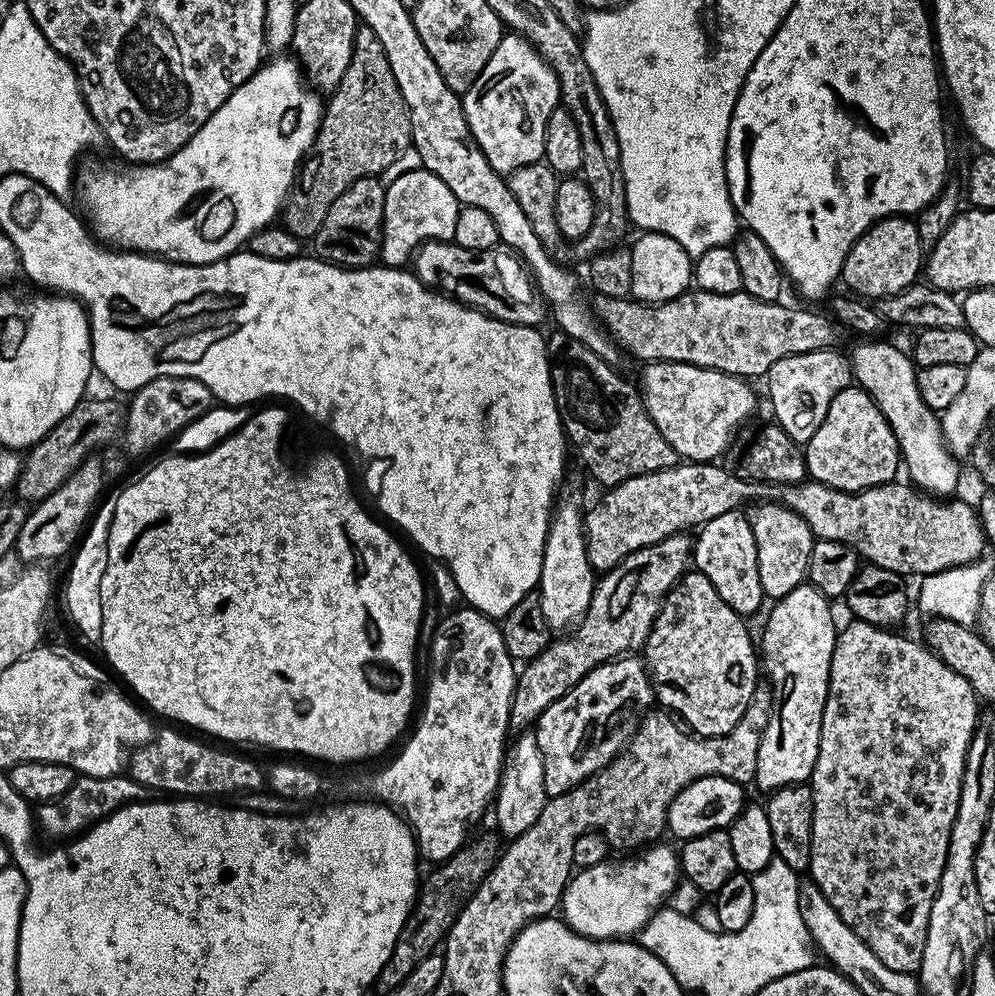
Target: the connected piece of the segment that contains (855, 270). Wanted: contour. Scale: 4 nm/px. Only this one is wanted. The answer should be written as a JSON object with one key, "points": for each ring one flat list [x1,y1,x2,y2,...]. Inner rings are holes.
{"points":[[904,214,885,216,871,224,854,242,846,254,842,280,848,283,847,291,860,298,893,296,917,283,925,260,926,249,918,238,915,219]]}

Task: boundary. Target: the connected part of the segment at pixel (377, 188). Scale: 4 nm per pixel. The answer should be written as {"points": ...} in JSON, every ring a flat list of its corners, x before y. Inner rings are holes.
{"points":[[363,176,358,178,338,198,334,198,334,206,326,210,326,218,322,218,322,226,314,237,315,255,328,264,336,264,339,268,367,268,377,263,384,229,384,189,386,185,379,176]]}

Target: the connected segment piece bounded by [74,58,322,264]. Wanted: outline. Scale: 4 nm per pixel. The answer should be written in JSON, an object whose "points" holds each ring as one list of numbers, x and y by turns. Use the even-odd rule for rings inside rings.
{"points":[[295,59,276,60,273,64,267,64,257,68,256,73,249,80,234,89,230,98,226,98,226,102,222,102,222,106,218,106,218,110,210,114,210,118,200,127,198,134,194,134,194,138,190,138,190,142,186,142,186,146,182,146,170,158,161,160,158,164,124,166,128,167,124,169,107,168,104,164,79,165,74,176,74,196,80,199,85,212,83,215,97,241,108,246,119,246,124,250,155,254,165,260,173,260,176,264,209,264,215,260,224,260,232,253,241,251,249,243,252,235,271,225,281,215,282,205,287,200,288,193,292,191,296,173,300,171,300,165,308,155,316,132,320,128,322,100,319,100,321,97,311,87,306,86,302,69]]}

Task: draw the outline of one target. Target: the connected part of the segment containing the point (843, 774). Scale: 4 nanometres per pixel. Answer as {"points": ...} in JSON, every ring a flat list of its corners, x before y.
{"points":[[853,619,839,629,834,658,830,662,830,682,828,697,822,714,822,734,816,765,812,771,810,787,814,798,814,822,812,823,812,867,811,883,820,888,820,892,838,910,838,918,878,954,878,959,895,972,915,973,922,962,922,950,926,942,926,930,930,922,930,906,934,906,934,898,938,890,938,882,942,878,942,870,946,866,946,854,950,846,950,830,954,826,954,818,958,814,960,791,964,781,964,763,968,753,968,743,978,723,978,697,970,682,956,674,946,662,942,662,919,639,907,640,904,636,895,636,895,631,884,626,868,624,864,620]]}

